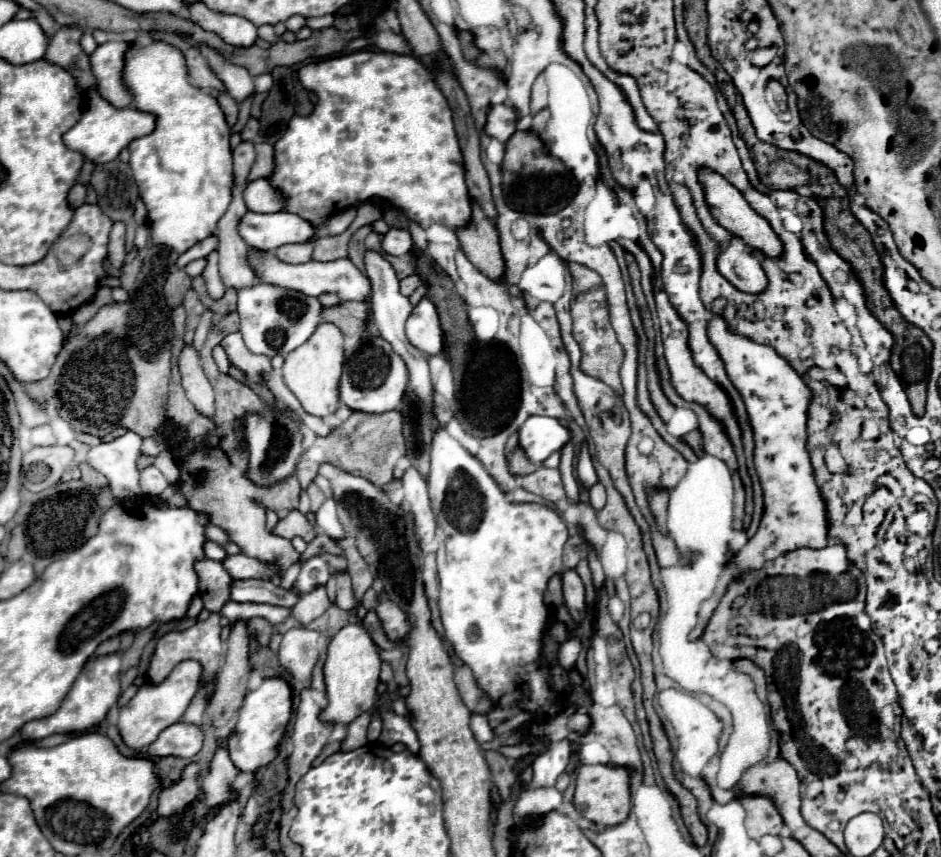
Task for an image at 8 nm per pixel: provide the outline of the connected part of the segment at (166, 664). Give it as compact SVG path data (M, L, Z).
M211 614L207 620L197 622L195 626L183 630L183 632L169 632L165 634L155 648L155 654L151 658L151 666L147 672L147 678L151 684L159 684L167 678L167 674L173 670L173 666L177 666L181 660L199 660L203 664L203 682L209 682L215 678L221 662L223 662L223 650L221 650L221 624L219 624L219 614Z

